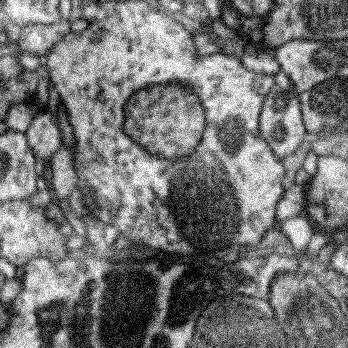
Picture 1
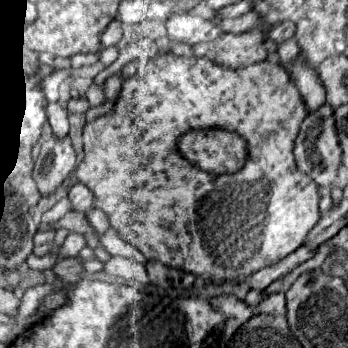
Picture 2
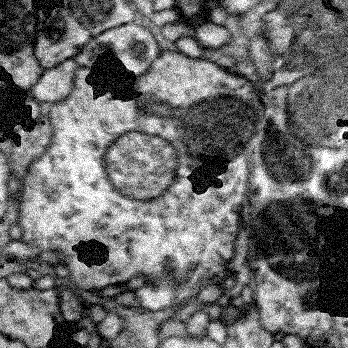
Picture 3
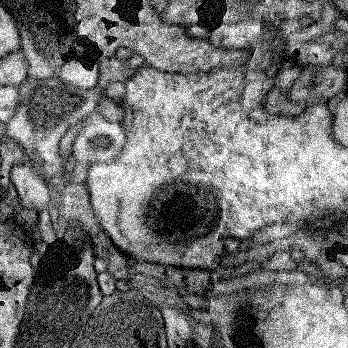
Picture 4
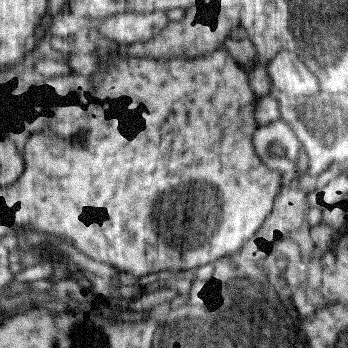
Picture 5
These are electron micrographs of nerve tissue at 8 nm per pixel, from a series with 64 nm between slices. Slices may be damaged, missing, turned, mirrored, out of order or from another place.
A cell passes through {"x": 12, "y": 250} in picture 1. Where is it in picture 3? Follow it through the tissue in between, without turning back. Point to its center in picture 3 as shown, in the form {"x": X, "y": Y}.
{"x": 245, "y": 338}

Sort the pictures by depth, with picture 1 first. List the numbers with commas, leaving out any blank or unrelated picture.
1, 3, 2, 5, 4

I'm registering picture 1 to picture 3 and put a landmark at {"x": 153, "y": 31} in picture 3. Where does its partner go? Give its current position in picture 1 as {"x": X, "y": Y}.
{"x": 298, "y": 154}

